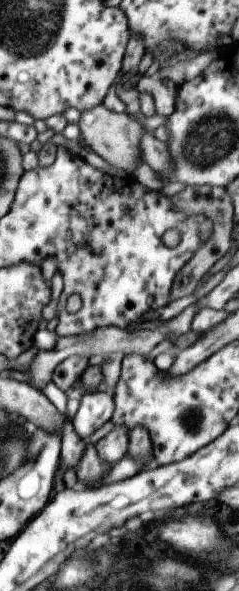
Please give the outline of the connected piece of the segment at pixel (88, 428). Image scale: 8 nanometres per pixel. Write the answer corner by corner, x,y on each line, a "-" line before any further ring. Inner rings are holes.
89,391
78,399
79,405
71,420
72,428
81,439
87,440
104,422
111,420
114,401
112,395
105,391

